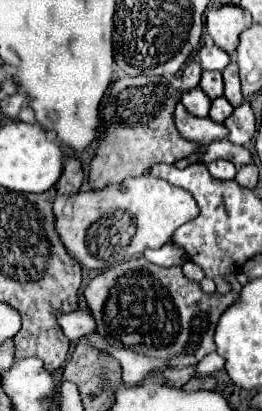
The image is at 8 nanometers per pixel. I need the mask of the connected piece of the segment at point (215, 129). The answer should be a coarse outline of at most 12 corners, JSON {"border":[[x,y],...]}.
{"border":[[183,104],[175,110],[181,138],[199,146],[177,168],[201,162],[211,142],[227,138],[227,128],[211,118],[195,118]]}

